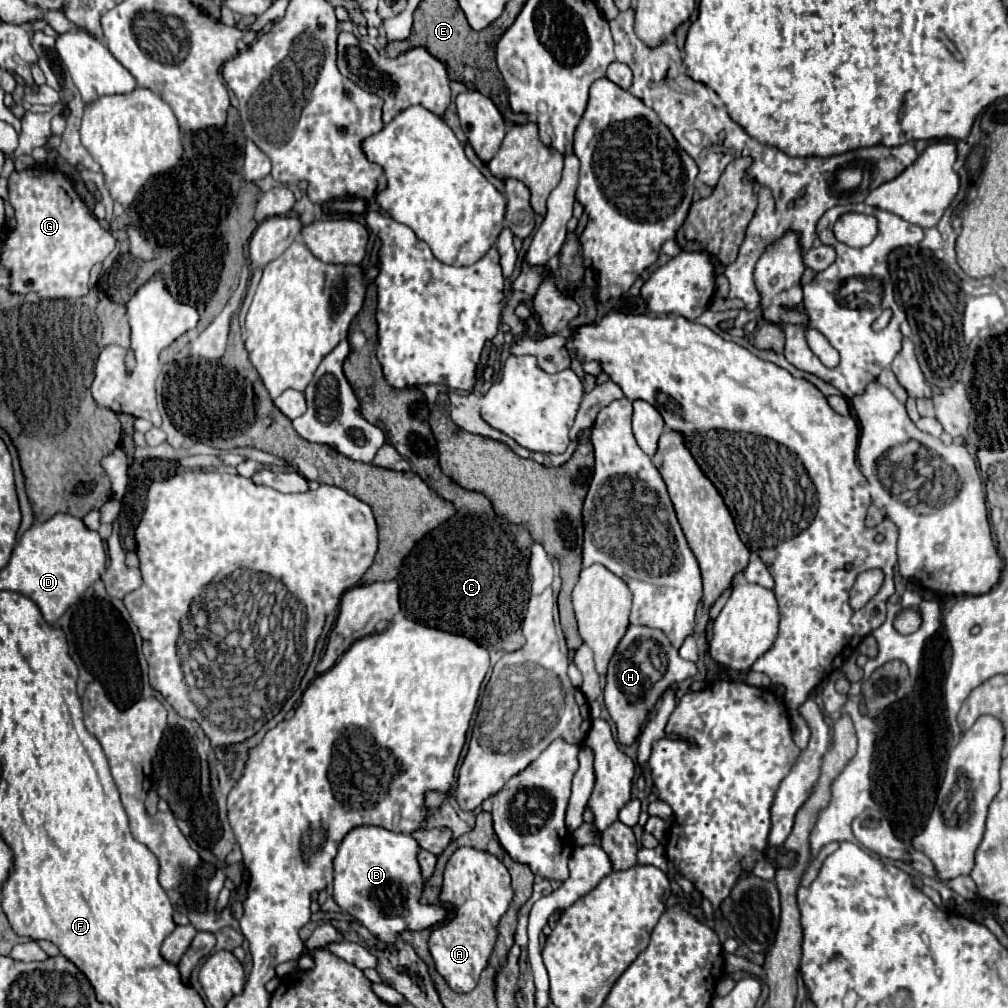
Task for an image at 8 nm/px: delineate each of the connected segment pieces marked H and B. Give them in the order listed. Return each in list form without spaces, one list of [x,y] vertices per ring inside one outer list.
[[[629,625],[627,633],[619,641],[607,669],[605,677],[605,707],[617,725],[619,743],[629,747],[641,737],[641,727],[651,715],[653,707],[661,701],[663,693],[689,677],[695,677],[697,665],[679,657],[679,651],[667,641],[661,629],[651,629],[647,625]]]
[[[355,827],[345,835],[339,845],[337,857],[333,859],[333,899],[335,903],[353,915],[361,925],[365,925],[375,937],[381,941],[393,943],[399,939],[399,933],[405,929],[419,931],[429,929],[447,919],[449,909],[443,905],[421,905],[421,891],[423,891],[423,877],[417,863],[417,841],[411,835],[393,833],[383,827]]]

